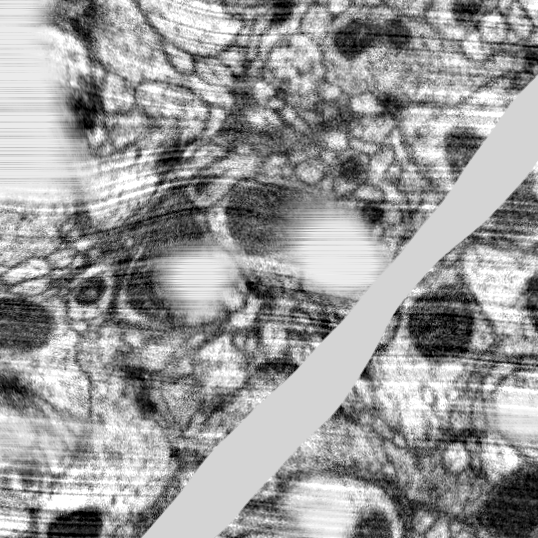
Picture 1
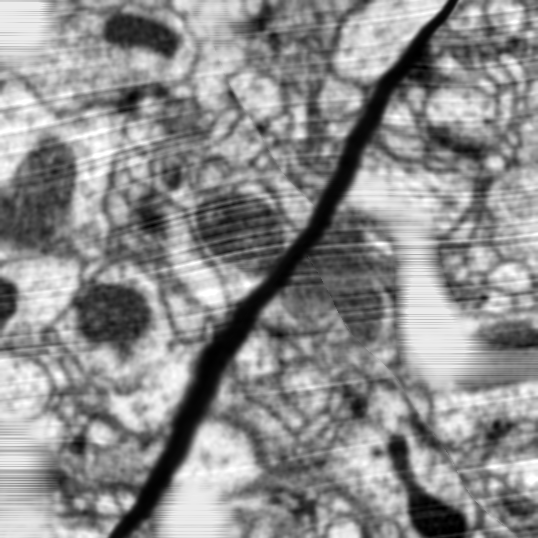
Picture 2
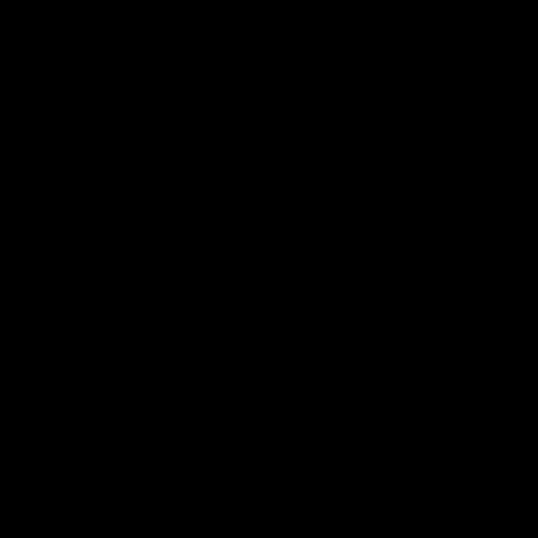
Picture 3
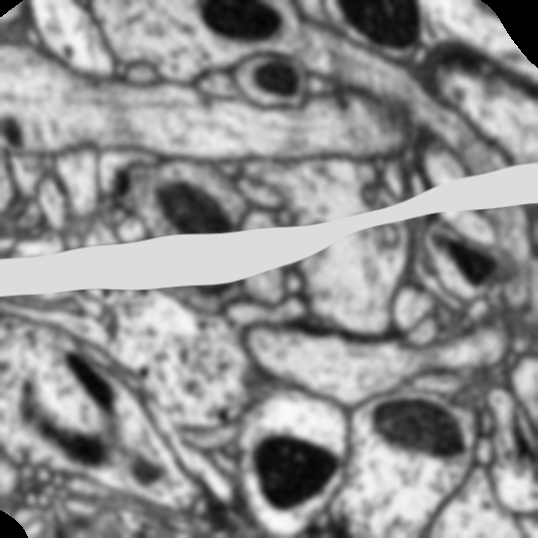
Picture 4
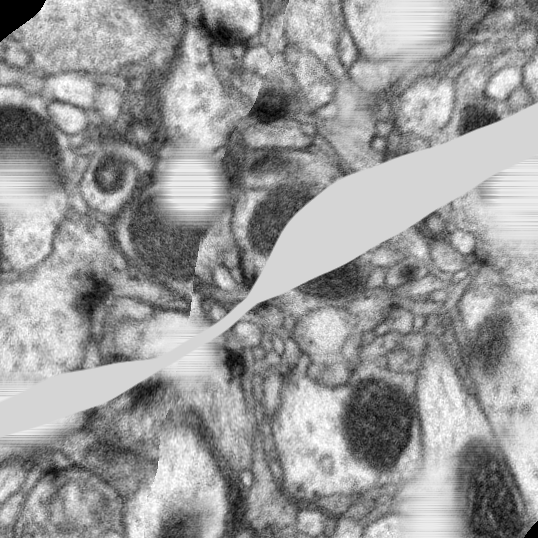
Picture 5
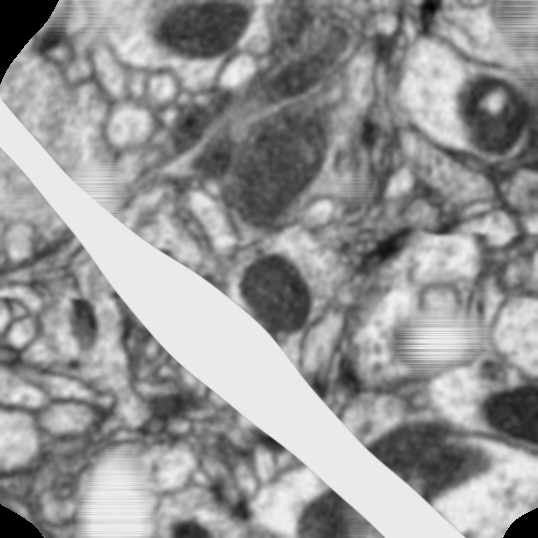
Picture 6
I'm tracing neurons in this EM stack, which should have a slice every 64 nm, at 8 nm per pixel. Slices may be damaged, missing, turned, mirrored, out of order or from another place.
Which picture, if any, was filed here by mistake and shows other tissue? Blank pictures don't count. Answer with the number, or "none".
4

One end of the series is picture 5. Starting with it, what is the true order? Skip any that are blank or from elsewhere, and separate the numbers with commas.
5, 1, 2, 6

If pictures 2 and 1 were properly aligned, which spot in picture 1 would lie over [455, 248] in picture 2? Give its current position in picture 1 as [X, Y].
[87, 243]

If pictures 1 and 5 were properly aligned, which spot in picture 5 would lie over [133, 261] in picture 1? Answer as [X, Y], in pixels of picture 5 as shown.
[154, 188]

